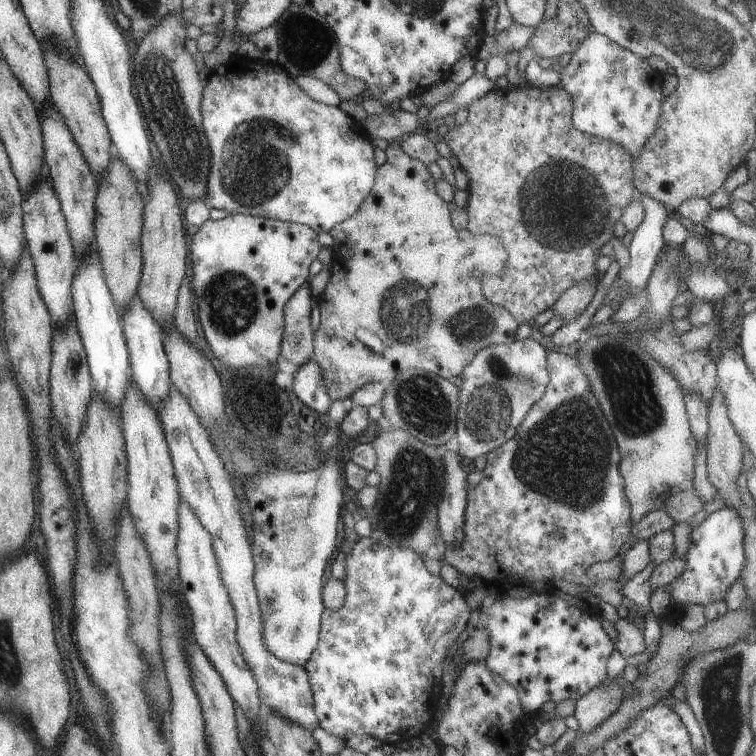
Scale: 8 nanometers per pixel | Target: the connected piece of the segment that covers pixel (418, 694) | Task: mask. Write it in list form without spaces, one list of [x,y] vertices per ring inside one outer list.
[[[361,537],[352,546],[352,550],[346,553],[346,558],[344,558],[344,570],[346,570],[343,581],[346,590],[344,604],[340,610],[326,609],[323,612],[318,646],[312,652],[312,656],[305,666],[319,726],[326,733],[332,734],[334,738],[340,738],[343,741],[352,737],[371,738],[380,745],[396,746],[402,742],[410,742],[412,739],[421,739],[432,728],[435,721],[437,703],[440,694],[442,694],[444,660],[446,660],[452,644],[467,629],[466,624],[468,624],[471,610],[468,608],[468,604],[465,604],[463,595],[456,588],[446,584],[440,576],[432,576],[428,572],[421,556],[406,548],[386,548],[380,542],[376,542],[374,537]]]

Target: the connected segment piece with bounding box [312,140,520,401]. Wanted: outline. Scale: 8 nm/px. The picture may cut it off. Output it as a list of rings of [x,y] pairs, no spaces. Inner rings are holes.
[[[399,140],[389,142],[389,146],[386,148],[385,152],[388,156],[388,160],[386,160],[386,164],[377,169],[372,190],[370,190],[370,194],[366,196],[366,200],[362,202],[362,206],[360,206],[350,218],[334,226],[329,232],[334,238],[334,244],[332,246],[333,260],[330,265],[332,278],[330,278],[326,290],[318,297],[321,322],[318,331],[315,332],[312,360],[320,366],[322,378],[324,378],[324,382],[326,382],[327,392],[332,401],[349,399],[354,392],[358,391],[360,386],[367,383],[381,382],[389,384],[405,369],[424,370],[424,372],[436,374],[448,381],[454,380],[457,376],[461,376],[464,368],[472,362],[474,356],[476,356],[480,350],[491,345],[508,345],[515,342],[515,335],[520,325],[518,320],[516,320],[508,310],[488,302],[482,293],[482,286],[480,286],[478,278],[474,276],[474,272],[478,272],[479,274],[502,274],[504,262],[506,262],[506,256],[508,256],[508,254],[506,248],[502,246],[500,238],[490,234],[472,234],[469,229],[456,230],[452,225],[448,203],[438,196],[436,192],[437,180],[434,179],[434,176],[429,172],[428,166],[418,160],[410,158],[408,154],[405,154]],[[360,322],[372,322],[372,324],[374,324],[374,334],[380,338],[384,345],[384,354],[382,354],[382,356],[380,356],[380,354],[375,355],[368,346],[364,346],[362,342],[358,340],[356,330],[362,326]]]

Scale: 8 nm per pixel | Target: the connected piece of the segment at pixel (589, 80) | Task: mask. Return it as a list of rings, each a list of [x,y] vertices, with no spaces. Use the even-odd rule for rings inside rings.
[[[593,33],[584,40],[581,46],[571,55],[568,66],[561,70],[560,87],[572,94],[572,123],[576,130],[597,138],[616,142],[624,150],[630,152],[633,158],[642,150],[644,142],[658,128],[658,118],[662,107],[662,86],[664,74],[653,70],[649,60],[621,48],[616,42],[599,33]]]

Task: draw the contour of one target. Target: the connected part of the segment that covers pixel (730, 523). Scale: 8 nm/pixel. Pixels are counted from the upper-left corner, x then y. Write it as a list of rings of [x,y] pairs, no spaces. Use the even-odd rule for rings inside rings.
[[[734,508],[716,510],[700,526],[692,528],[688,552],[684,556],[686,568],[668,584],[670,600],[674,600],[671,604],[685,611],[694,604],[708,606],[712,602],[725,601],[730,586],[739,579],[745,566],[743,541],[742,518],[738,518],[738,512]]]

